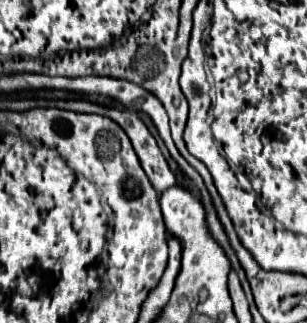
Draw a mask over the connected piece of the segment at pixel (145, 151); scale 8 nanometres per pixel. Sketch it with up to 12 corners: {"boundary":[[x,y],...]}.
{"boundary":[[45,100],[73,112],[115,120],[155,190],[175,186],[155,138],[127,108],[107,108],[89,100]]}

